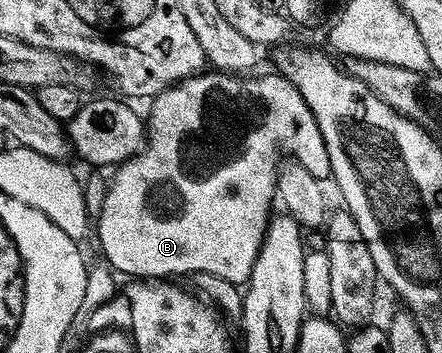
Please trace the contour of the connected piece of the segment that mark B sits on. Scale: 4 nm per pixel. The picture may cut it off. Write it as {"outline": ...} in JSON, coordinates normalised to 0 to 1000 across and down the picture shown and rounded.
{"outline":[[[462,201],[443,215],[405,229],[346,278],[335,329],[335,374],[330,408],[321,431],[294,453],[265,470],[258,516],[231,569],[231,595],[217,603],[217,660],[222,649],[222,683],[231,691],[231,717],[240,739],[258,762],[303,785],[294,790],[403,790],[410,773],[437,779],[468,773],[489,779],[498,790],[516,790],[516,802],[541,813],[554,810],[570,779],[570,756],[584,731],[584,714],[593,705],[593,674],[602,669],[602,640],[609,637],[613,606],[602,603],[611,567],[627,555],[629,433],[652,439],[672,465],[686,467],[701,493],[722,507],[749,499],[747,453],[742,450],[742,416],[733,416],[733,382],[724,382],[724,360],[679,258],[627,201],[613,201],[604,218],[561,224],[538,212],[514,212],[491,201]]]}

